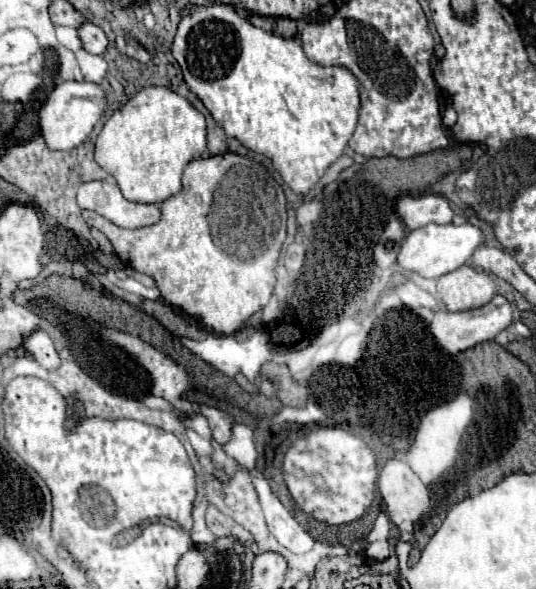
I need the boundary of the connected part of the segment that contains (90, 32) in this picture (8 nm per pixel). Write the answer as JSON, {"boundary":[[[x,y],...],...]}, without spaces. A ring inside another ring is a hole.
{"boundary":[[[89,21],[85,25],[81,25],[79,29],[79,37],[83,41],[83,47],[93,53],[93,55],[103,55],[107,45],[109,45],[109,39],[105,35],[103,29],[99,29],[97,25],[91,25]]]}

